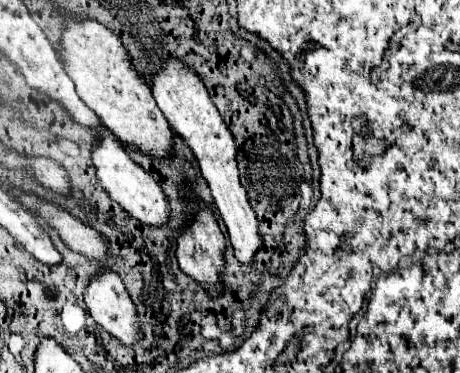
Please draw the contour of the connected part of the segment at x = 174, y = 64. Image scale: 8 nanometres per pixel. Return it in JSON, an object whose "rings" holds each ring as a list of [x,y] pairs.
{"rings":[[[167,60],[161,64],[161,68],[153,74],[151,92],[169,120],[173,132],[185,140],[185,144],[191,148],[195,160],[199,162],[199,170],[209,184],[213,202],[229,230],[229,240],[235,250],[235,258],[243,264],[251,262],[255,252],[263,246],[263,238],[259,236],[259,222],[255,218],[253,208],[249,206],[249,200],[245,196],[245,188],[239,182],[237,172],[237,160],[235,160],[235,142],[233,136],[223,122],[221,114],[217,112],[215,104],[211,102],[205,84],[201,78],[185,66],[181,60]]]}

